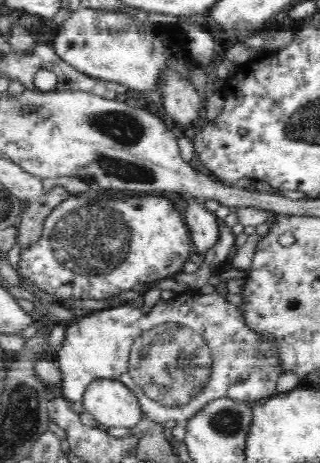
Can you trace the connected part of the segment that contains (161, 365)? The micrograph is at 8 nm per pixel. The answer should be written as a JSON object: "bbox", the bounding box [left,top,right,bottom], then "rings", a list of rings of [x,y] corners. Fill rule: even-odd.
{"bbox":[55,291,282,424],"rings":[[[187,291],[170,298],[169,300],[160,299],[157,303],[151,307],[151,311],[143,314],[141,309],[134,307],[131,302],[119,303],[118,306],[109,306],[100,311],[92,311],[90,314],[80,317],[74,322],[66,324],[66,334],[60,349],[57,351],[55,359],[61,373],[60,392],[61,396],[65,397],[68,401],[81,402],[84,391],[90,386],[94,380],[97,379],[111,379],[117,380],[126,385],[129,390],[139,400],[141,411],[143,416],[149,418],[155,422],[155,424],[164,424],[168,420],[175,420],[177,424],[180,421],[187,421],[196,412],[199,412],[206,404],[209,404],[212,400],[219,397],[233,397],[235,400],[247,401],[254,403],[261,399],[269,398],[277,393],[277,379],[282,373],[280,370],[280,364],[274,356],[274,350],[272,350],[272,342],[266,342],[262,336],[254,334],[252,330],[248,330],[247,326],[244,326],[243,318],[240,318],[240,310],[238,306],[231,304],[226,298],[219,296],[219,294],[213,292],[211,294],[201,294],[198,291]]]}

